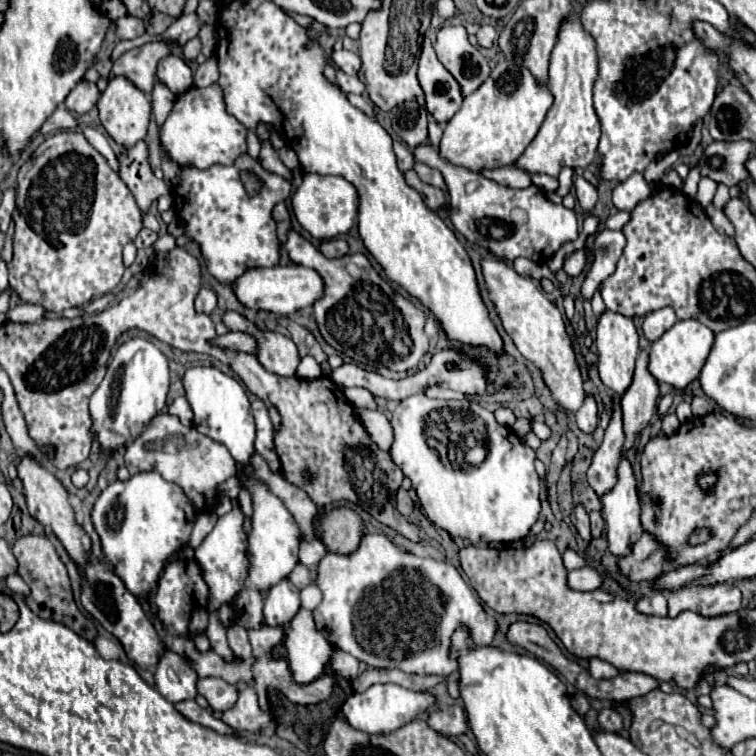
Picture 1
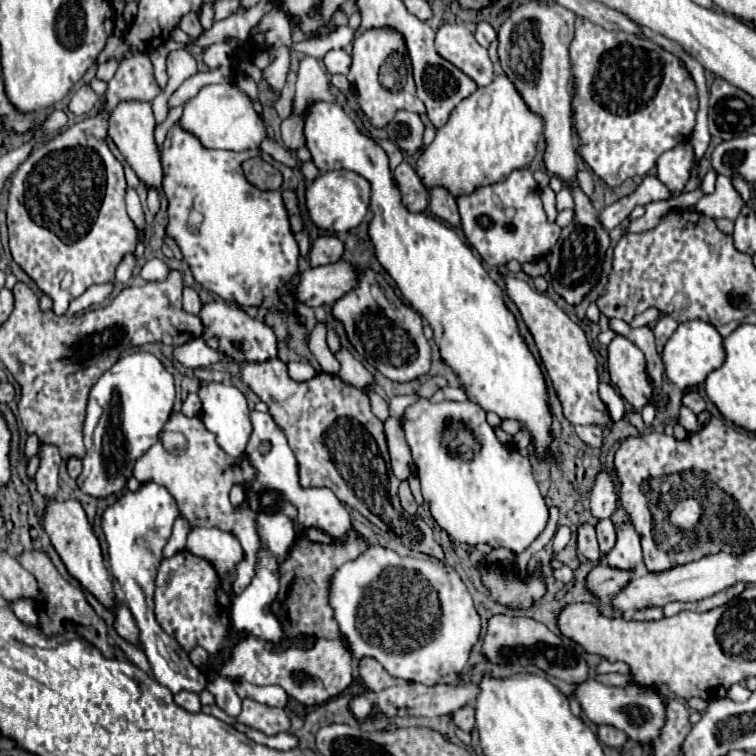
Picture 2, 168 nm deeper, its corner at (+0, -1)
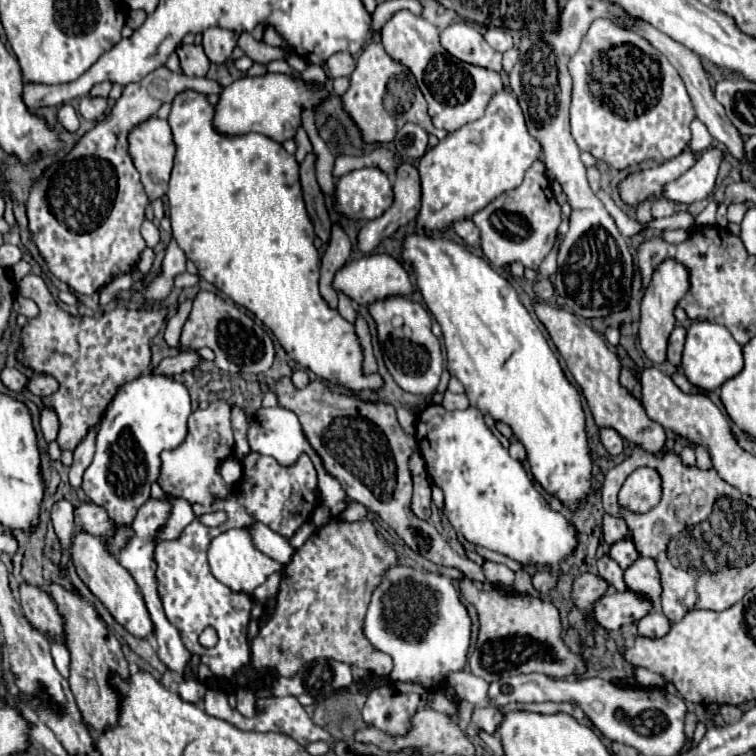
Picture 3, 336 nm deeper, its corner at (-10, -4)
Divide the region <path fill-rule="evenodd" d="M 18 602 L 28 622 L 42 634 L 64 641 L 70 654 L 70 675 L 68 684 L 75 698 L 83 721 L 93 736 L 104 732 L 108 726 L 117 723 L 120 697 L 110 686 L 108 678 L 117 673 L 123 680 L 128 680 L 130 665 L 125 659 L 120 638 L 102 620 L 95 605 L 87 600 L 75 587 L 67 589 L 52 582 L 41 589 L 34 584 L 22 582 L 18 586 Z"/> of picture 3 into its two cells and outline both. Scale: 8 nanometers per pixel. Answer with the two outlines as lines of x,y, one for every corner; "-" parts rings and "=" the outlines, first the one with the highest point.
22,582
18,586
17,597
25,618
35,626
35,629
42,634
64,641
63,617
59,615
53,598
46,590
34,584
=
52,582
44,590
53,598
59,615
63,617
64,645
70,654
68,684
83,721
95,736
117,723
120,697
108,683
108,678
111,673
117,673
123,680
128,680
131,673
130,665
121,649
122,642
108,629
95,605
75,587
67,589
59,583

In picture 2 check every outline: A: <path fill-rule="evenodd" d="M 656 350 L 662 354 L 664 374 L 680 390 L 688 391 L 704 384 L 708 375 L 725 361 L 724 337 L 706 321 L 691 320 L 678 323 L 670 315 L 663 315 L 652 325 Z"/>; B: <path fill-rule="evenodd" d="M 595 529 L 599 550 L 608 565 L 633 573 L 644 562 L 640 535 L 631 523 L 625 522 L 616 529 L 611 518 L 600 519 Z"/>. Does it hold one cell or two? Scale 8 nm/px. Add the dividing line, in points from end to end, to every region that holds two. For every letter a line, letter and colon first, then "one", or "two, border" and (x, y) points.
A: two, border (680, 324), (666, 340), (662, 353)
B: two, border (617, 529), (616, 541), (604, 558)

